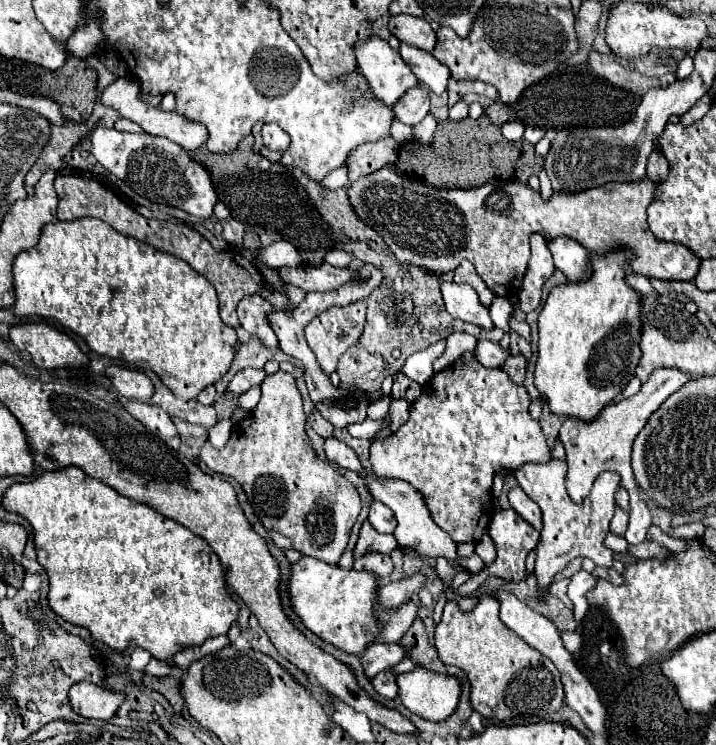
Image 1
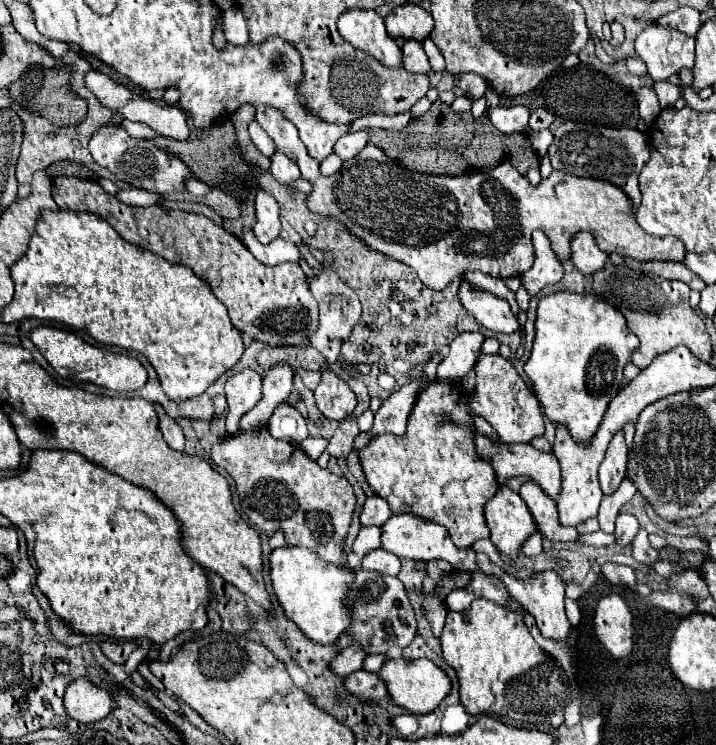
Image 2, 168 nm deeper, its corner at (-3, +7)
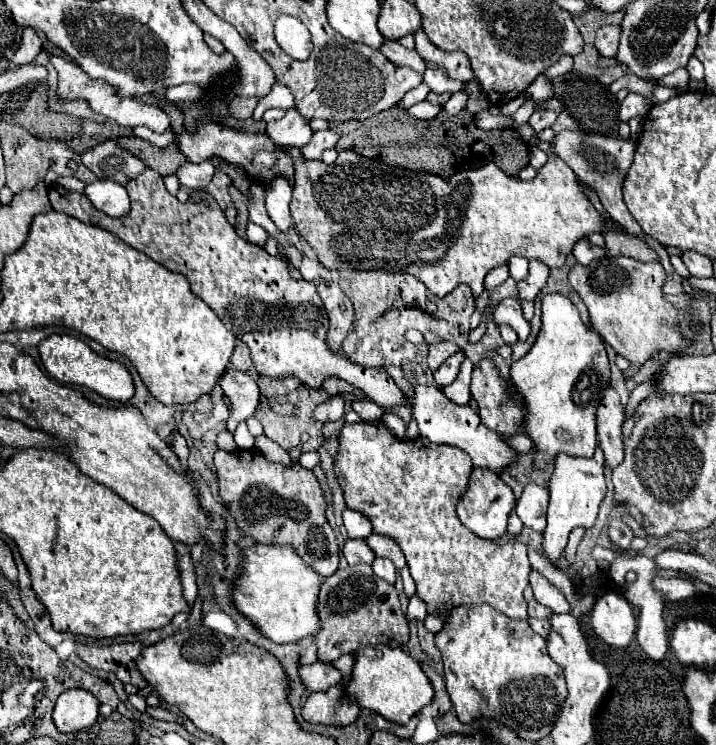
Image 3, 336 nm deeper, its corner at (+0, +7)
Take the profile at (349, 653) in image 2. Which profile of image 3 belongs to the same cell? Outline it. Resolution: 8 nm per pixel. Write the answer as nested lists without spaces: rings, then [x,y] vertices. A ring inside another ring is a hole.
[[[317,660],[315,664],[301,666],[301,678],[305,678],[305,686],[309,688],[309,692],[319,692],[333,684],[339,684],[343,680],[343,674],[331,662]]]

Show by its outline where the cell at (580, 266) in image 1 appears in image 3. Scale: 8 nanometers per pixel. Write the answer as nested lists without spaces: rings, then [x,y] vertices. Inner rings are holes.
[[[579,240],[579,242],[573,246],[573,256],[577,258],[579,264],[587,266],[589,262],[593,262],[593,260],[597,260],[597,258],[603,258],[603,256],[605,256],[605,250],[599,248],[599,246],[595,246],[595,244],[591,244],[589,240]]]

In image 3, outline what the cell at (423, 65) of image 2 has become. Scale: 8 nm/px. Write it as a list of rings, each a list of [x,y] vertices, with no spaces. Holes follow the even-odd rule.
[[[387,40],[387,42],[383,44],[381,52],[383,52],[393,64],[397,64],[397,66],[409,66],[409,68],[421,72],[421,74],[427,70],[427,64],[425,64],[425,60],[417,54],[417,50],[407,50],[407,48],[403,48],[399,42],[395,42],[395,40]]]

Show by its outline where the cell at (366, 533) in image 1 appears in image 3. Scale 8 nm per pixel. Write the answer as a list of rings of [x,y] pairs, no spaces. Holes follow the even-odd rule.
[[[347,540],[345,546],[343,546],[343,556],[347,560],[349,566],[353,564],[359,564],[359,562],[365,562],[365,564],[371,564],[375,560],[375,552],[369,548],[367,540]]]

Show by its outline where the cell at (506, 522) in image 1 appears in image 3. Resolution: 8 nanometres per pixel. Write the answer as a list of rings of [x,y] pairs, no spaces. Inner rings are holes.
[[[479,468],[473,470],[469,490],[457,504],[457,516],[459,520],[477,536],[497,540],[507,532],[507,520],[509,514],[515,510],[515,496],[513,490],[499,478],[493,476],[493,472],[481,472]]]

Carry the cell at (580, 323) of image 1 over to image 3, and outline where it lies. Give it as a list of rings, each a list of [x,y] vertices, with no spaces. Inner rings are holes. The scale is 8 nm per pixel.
[[[547,294],[541,302],[541,330],[537,334],[531,350],[511,366],[511,382],[523,394],[527,402],[527,422],[525,434],[531,436],[537,452],[537,466],[545,466],[547,460],[555,458],[555,454],[565,452],[571,456],[593,456],[597,446],[597,418],[595,412],[601,404],[605,388],[611,384],[609,358],[605,350],[605,342],[601,336],[581,322],[579,310],[571,304],[571,300],[563,294]]]

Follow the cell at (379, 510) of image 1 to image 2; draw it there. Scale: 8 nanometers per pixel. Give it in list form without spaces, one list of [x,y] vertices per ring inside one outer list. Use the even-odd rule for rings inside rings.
[[[380,496],[366,498],[362,510],[360,510],[360,524],[362,526],[382,526],[392,516],[390,506]]]

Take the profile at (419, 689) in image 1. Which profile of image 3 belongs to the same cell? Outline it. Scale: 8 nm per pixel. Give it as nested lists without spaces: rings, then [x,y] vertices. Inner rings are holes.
[[[383,644],[377,648],[365,648],[365,652],[357,652],[355,656],[357,660],[347,692],[361,708],[373,710],[391,722],[407,724],[421,708],[433,702],[435,690],[431,680],[425,676],[419,662],[401,648],[389,648]]]

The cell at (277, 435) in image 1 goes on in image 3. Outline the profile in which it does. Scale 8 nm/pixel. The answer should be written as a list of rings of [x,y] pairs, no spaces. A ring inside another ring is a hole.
[[[257,448],[237,452],[217,450],[215,470],[219,476],[221,498],[245,536],[253,536],[261,544],[295,546],[297,554],[323,578],[337,570],[339,542],[325,518],[327,502],[313,470],[307,470],[299,464],[275,464],[267,460]]]

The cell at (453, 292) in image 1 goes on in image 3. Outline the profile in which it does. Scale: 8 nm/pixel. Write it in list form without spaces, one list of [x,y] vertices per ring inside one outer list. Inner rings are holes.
[[[505,298],[505,300],[501,300],[501,302],[495,306],[493,322],[495,322],[497,326],[501,326],[501,324],[511,326],[511,328],[517,332],[517,336],[519,336],[521,342],[527,340],[529,330],[531,330],[531,328],[529,328],[529,322],[523,318],[523,312],[521,312],[521,306],[519,306],[519,300],[517,300],[517,298]]]

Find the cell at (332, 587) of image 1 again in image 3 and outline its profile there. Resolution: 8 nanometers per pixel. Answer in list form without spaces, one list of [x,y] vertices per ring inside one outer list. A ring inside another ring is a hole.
[[[255,544],[245,548],[245,572],[233,590],[235,606],[277,644],[293,644],[321,630],[317,614],[317,598],[323,578],[309,568],[293,546]]]

